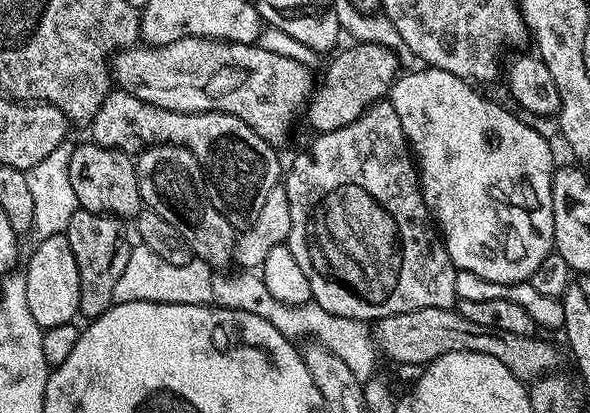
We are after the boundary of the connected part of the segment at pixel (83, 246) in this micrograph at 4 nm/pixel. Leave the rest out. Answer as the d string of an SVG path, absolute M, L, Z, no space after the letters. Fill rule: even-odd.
M76 208L66 228L69 246L80 273L79 314L84 319L99 318L113 305L113 288L133 249L133 241L127 235L128 223L114 214Z

